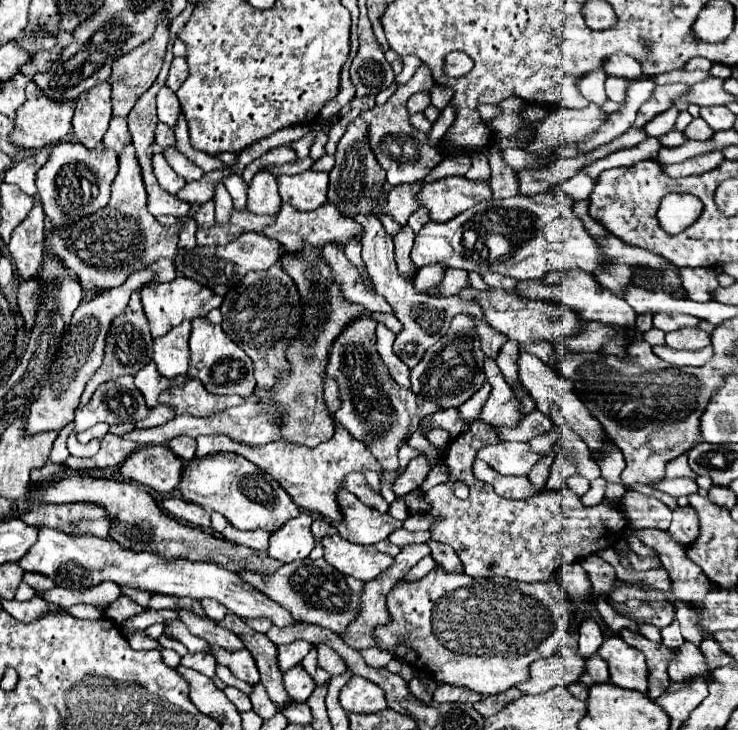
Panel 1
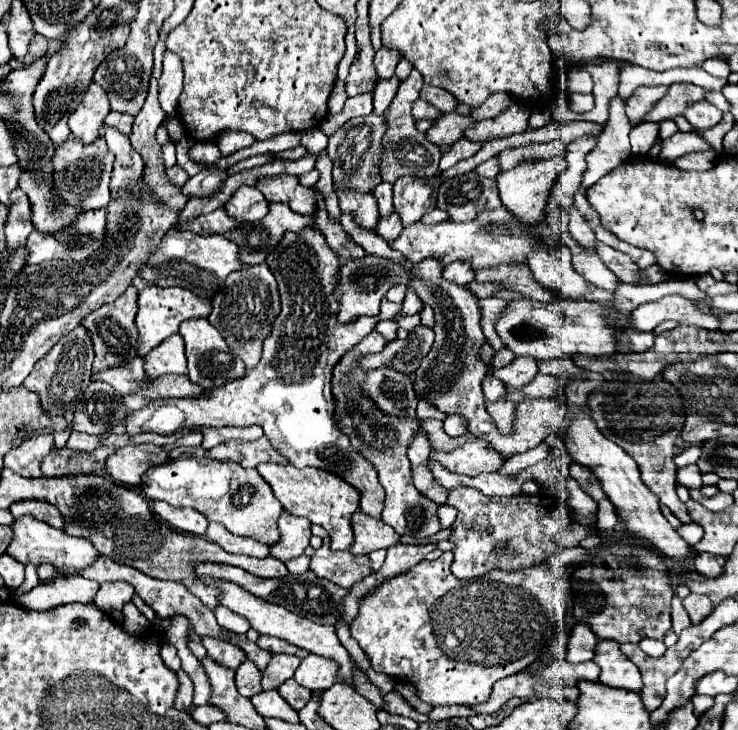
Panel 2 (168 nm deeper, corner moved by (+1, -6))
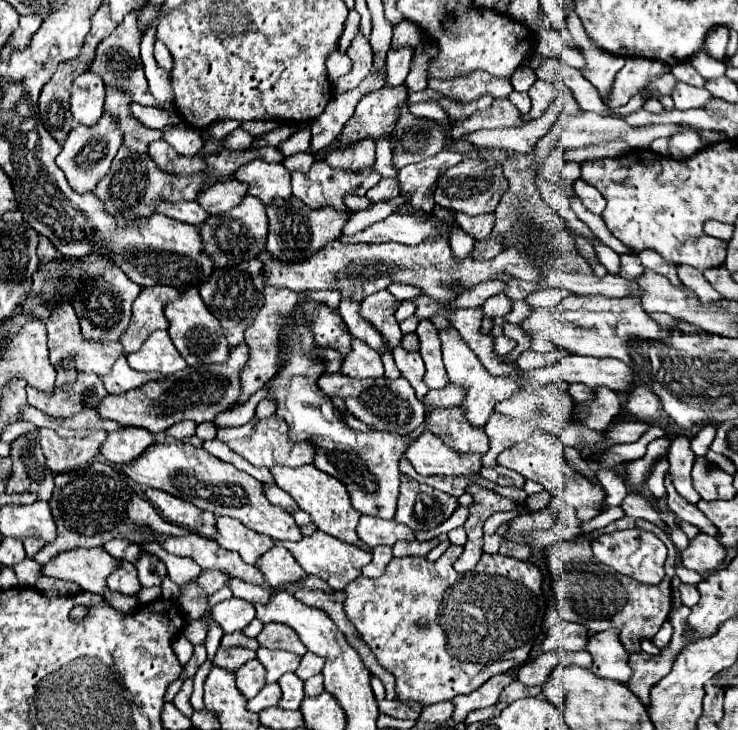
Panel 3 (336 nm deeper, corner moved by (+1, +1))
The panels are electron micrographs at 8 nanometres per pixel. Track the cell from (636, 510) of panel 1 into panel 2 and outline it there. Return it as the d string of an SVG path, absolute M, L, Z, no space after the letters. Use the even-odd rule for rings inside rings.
M682 524L680 530L678 530L678 534L680 534L688 544L698 544L698 542L702 540L702 536L704 536L704 532L702 532L702 528L700 528L698 524Z

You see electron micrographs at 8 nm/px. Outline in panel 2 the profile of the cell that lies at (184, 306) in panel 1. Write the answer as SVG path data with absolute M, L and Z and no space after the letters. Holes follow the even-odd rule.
M146 286L138 296L138 314L136 314L136 328L138 328L138 356L146 356L154 346L158 346L164 338L178 332L180 322L188 318L208 318L210 314L210 300L202 300L194 296L186 288L152 288Z

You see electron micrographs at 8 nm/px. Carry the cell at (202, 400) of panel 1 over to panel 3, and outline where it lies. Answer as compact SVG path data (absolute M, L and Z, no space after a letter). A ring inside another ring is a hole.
M122 357L114 363L112 373L108 377L102 377L102 381L108 393L126 393L130 389L136 389L138 385L144 385L146 381L160 381L162 377L162 373L138 373L130 369L126 357Z

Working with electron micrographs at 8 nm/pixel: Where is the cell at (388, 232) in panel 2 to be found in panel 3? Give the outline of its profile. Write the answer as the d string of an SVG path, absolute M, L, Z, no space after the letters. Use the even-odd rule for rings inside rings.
M382 179L376 187L370 189L370 193L366 193L366 197L372 201L372 203L378 203L378 201L390 201L394 197L400 195L400 187L398 187L398 181L396 179Z

